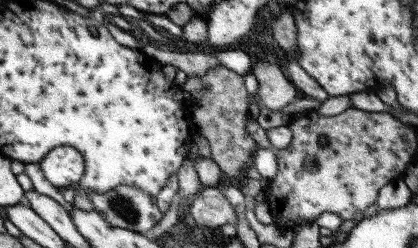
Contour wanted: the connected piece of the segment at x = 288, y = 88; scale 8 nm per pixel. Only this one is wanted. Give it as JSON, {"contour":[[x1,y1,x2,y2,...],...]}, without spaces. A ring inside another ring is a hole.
{"contour":[[257,61,253,63,253,71,257,77,259,89,255,91,255,99,263,103,269,111,275,113,287,113,289,105,297,101,297,87,287,81,279,69,279,65,271,65,267,61]]}

